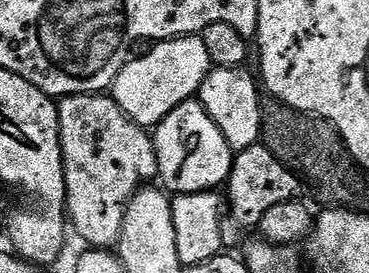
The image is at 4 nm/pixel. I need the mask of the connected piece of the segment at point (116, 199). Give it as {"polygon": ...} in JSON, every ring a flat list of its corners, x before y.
{"polygon":[[105,94,68,95,59,98,58,137,62,150,62,168,66,197,64,211,69,226,86,242,90,249,110,249,117,244,122,234,122,222,126,219,126,204,134,192,149,184,158,174,158,162,154,152,154,140,143,128,136,126]]}

